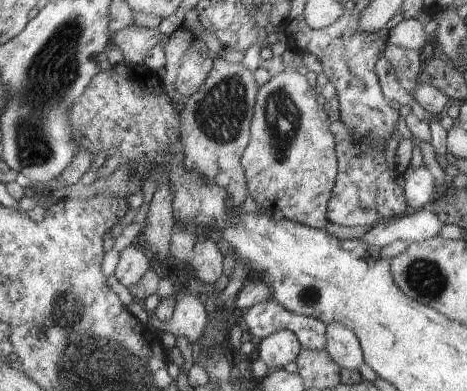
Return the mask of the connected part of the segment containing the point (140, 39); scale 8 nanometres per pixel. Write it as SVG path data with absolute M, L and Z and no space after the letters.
M132 23L113 37L113 41L123 51L128 64L144 64L144 57L152 47L160 43L162 35L157 28L147 29Z

